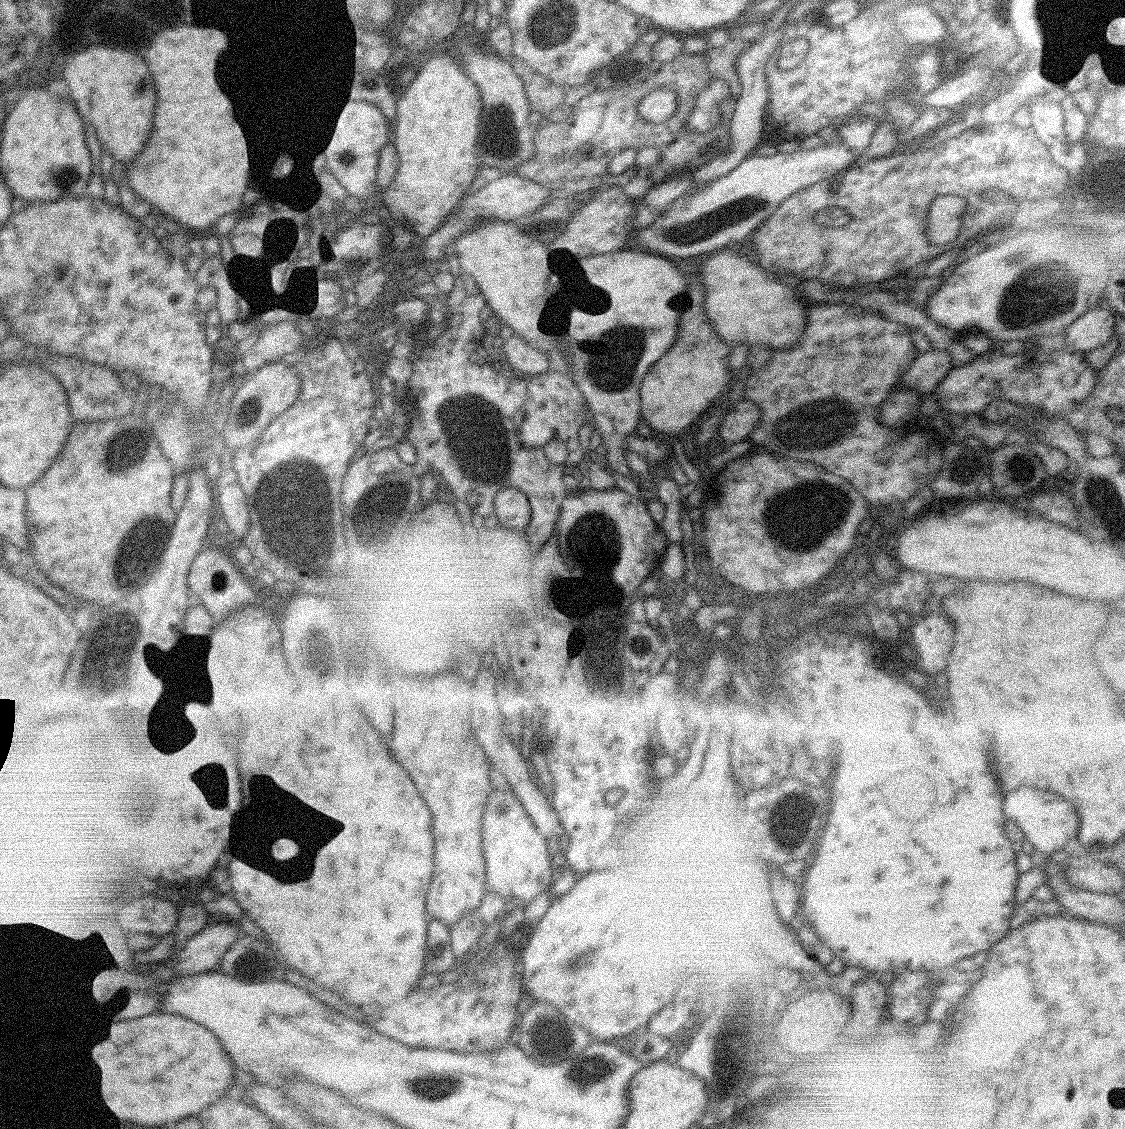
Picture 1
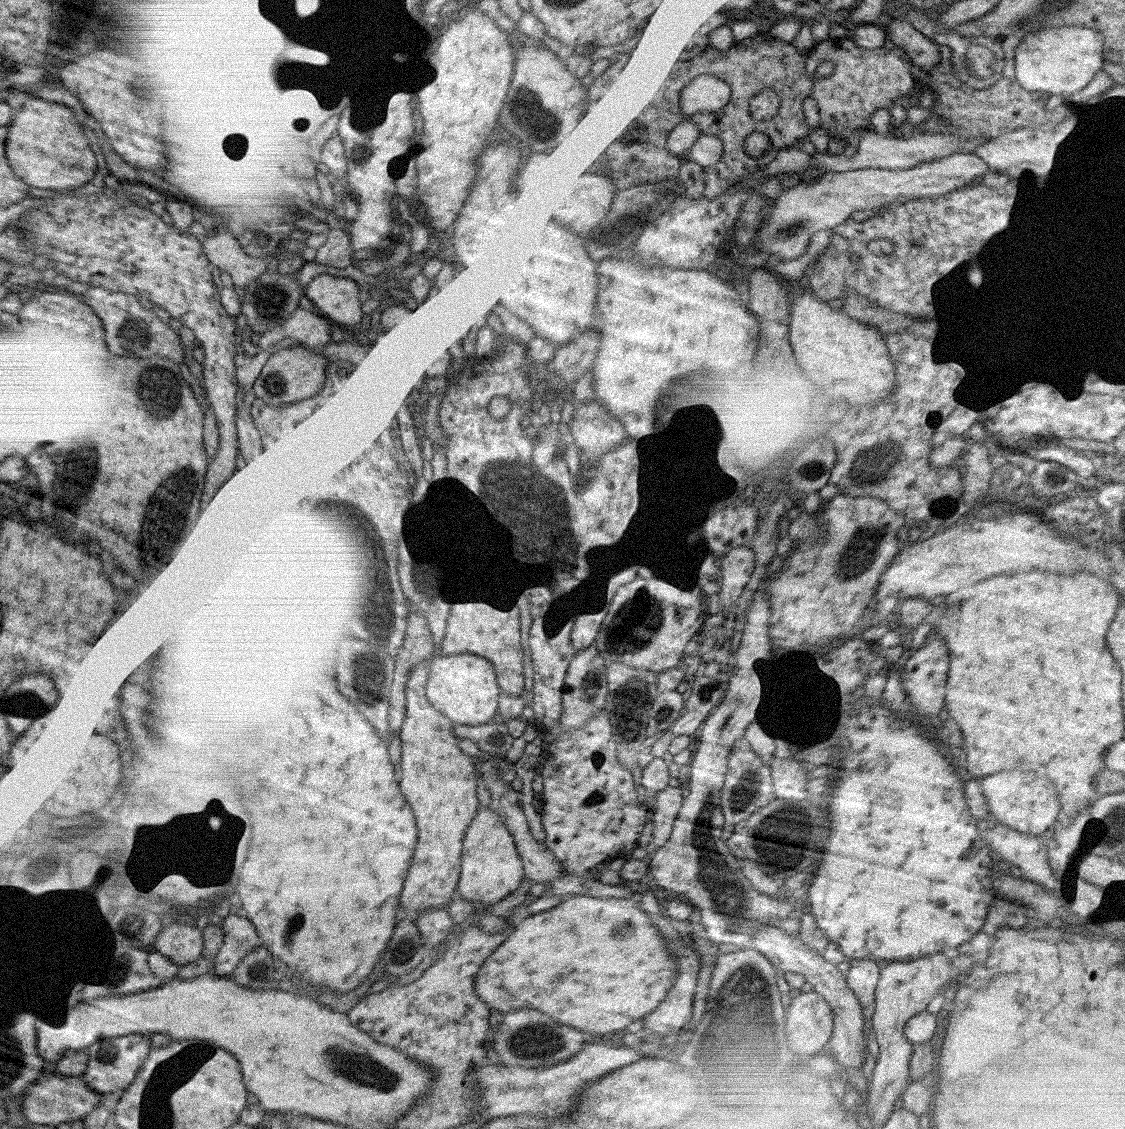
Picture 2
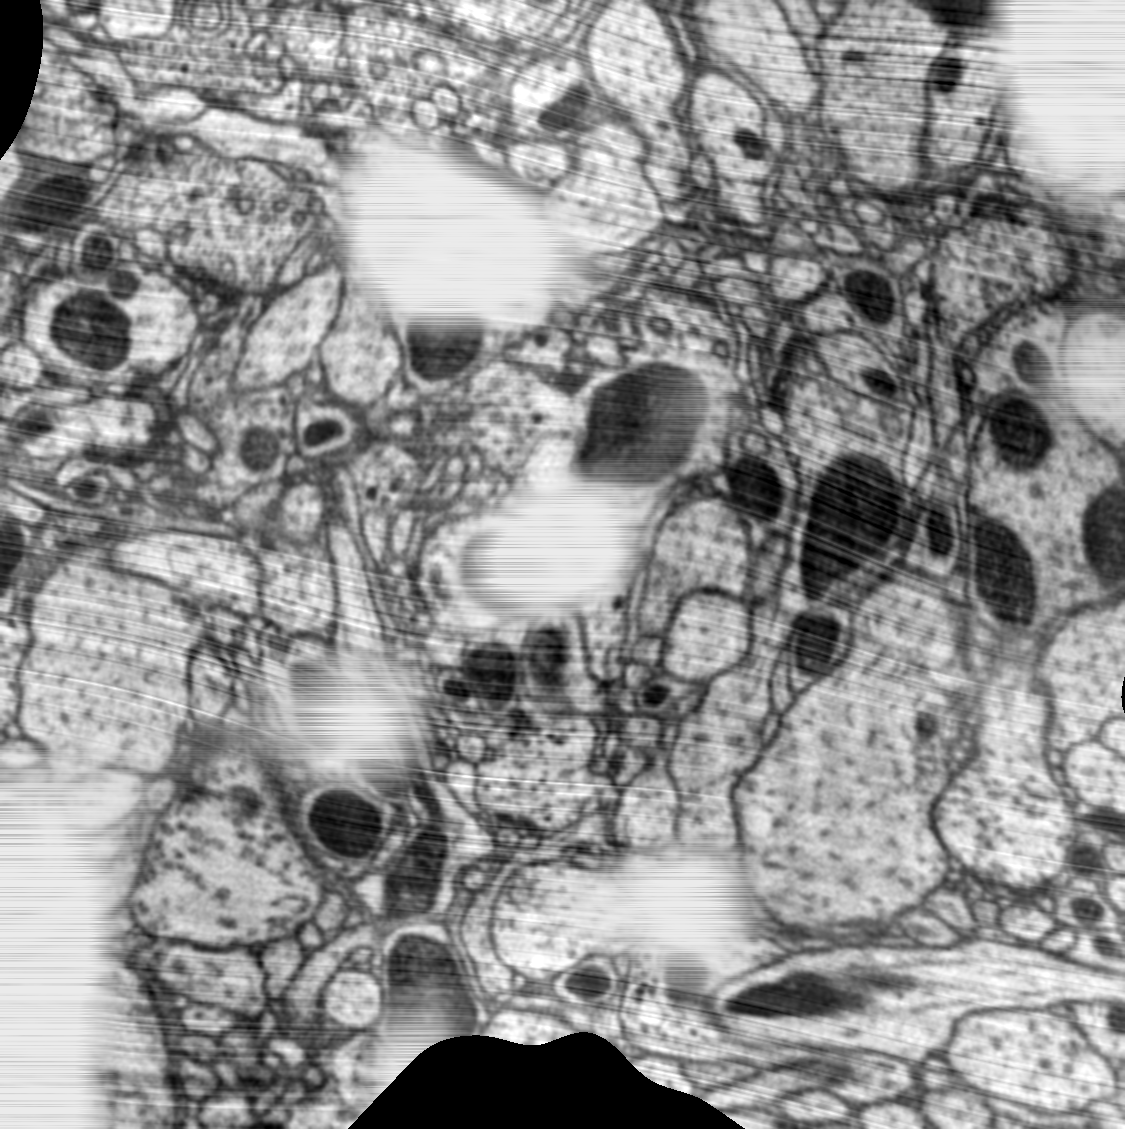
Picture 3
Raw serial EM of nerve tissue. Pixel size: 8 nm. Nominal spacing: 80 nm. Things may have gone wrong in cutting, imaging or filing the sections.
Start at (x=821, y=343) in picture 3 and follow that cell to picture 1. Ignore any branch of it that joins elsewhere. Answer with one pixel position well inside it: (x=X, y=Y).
(x=257, y=403)

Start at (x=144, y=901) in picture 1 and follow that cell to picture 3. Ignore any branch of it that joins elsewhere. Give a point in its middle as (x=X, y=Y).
(x=1027, y=922)

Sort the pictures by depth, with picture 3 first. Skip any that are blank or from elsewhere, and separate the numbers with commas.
3, 2, 1

